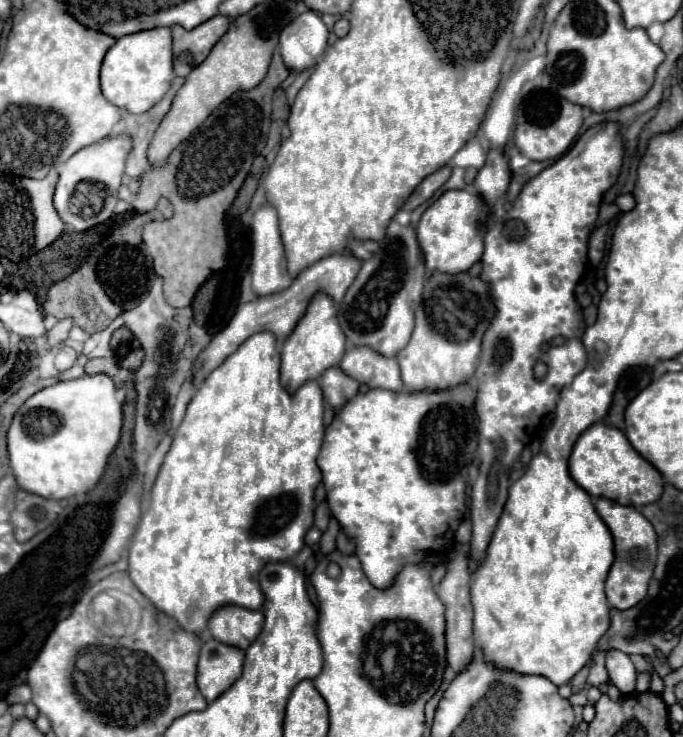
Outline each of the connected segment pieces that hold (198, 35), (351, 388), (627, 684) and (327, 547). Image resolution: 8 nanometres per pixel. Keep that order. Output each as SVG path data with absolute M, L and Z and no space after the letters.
M216 15L190 31L182 29L180 25L174 25L174 73L186 77L194 67L198 67L228 27L230 19L226 15Z
M338 367L326 369L326 373L318 377L318 383L334 411L338 411L348 399L352 399L360 387L358 381L354 381L352 377L346 377L346 373L342 373L342 369Z
M608 651L606 653L606 669L610 675L610 683L614 683L622 693L632 693L636 687L636 669L630 657L622 651Z
M334 517L330 518L329 526L323 533L320 541L320 549L324 555L331 553L336 547L336 537L340 532L340 525Z

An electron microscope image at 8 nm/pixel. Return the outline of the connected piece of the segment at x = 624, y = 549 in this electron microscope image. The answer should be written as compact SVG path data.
M598 499L596 511L608 525L616 547L616 561L606 579L606 597L616 609L630 609L646 597L648 583L656 565L656 531L650 521L634 507L624 507L610 499Z

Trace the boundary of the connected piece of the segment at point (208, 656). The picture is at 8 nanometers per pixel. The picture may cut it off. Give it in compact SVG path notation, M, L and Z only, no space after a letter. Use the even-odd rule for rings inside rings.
M208 639L202 645L198 661L198 689L208 703L240 677L242 663L244 651L234 645L220 643L216 639Z

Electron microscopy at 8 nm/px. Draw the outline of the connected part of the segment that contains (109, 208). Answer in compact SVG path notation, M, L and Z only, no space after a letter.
M110 137L110 141L80 149L62 165L54 193L54 207L72 231L88 231L114 215L118 187L130 149L130 137Z

